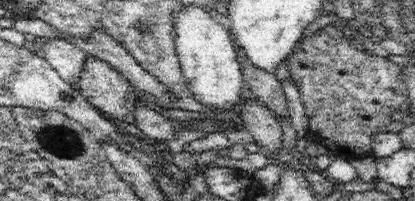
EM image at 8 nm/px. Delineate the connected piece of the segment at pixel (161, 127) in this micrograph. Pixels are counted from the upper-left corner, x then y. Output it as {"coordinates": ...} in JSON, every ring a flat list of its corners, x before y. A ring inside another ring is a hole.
{"coordinates":[[137,97,135,107,135,131,146,136,148,139,156,139,159,144,162,140,175,139,176,128,172,119,168,119,159,112,152,110,146,104,140,104]]}

